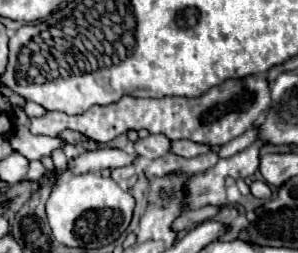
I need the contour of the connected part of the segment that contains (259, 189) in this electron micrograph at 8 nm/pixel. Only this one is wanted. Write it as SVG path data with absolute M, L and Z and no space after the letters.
M253 182L253 184L251 184L251 194L253 194L255 198L265 198L265 200L269 200L269 198L273 196L273 190L269 188L267 182Z

